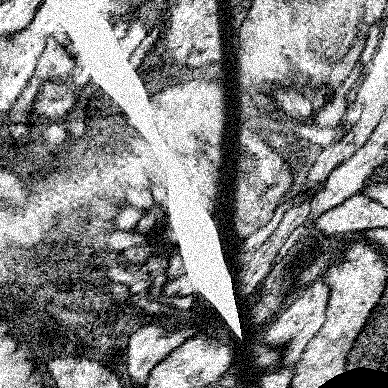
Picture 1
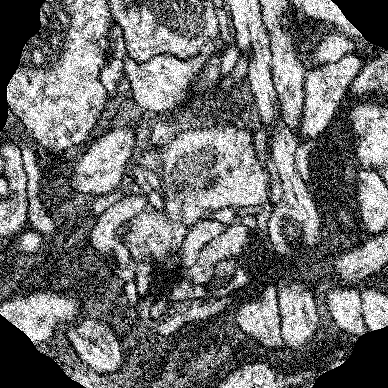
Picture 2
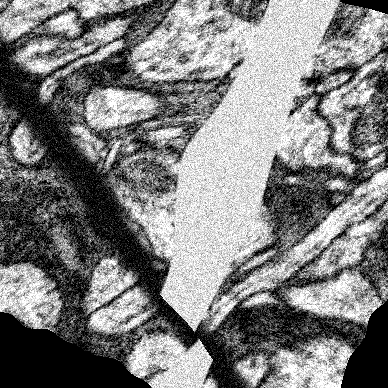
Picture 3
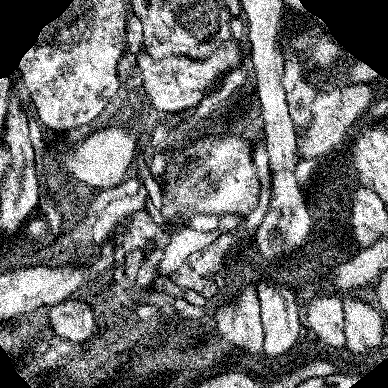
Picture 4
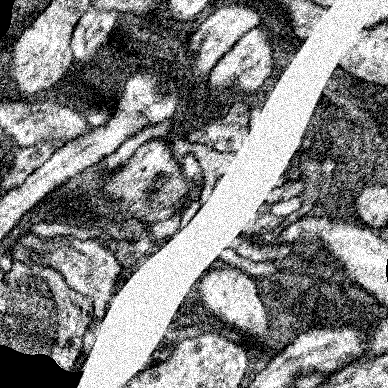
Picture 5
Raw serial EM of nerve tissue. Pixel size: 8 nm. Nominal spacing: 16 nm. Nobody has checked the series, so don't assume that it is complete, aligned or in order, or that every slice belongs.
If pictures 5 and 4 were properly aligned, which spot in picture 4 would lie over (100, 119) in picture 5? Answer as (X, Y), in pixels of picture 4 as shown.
(300, 172)

